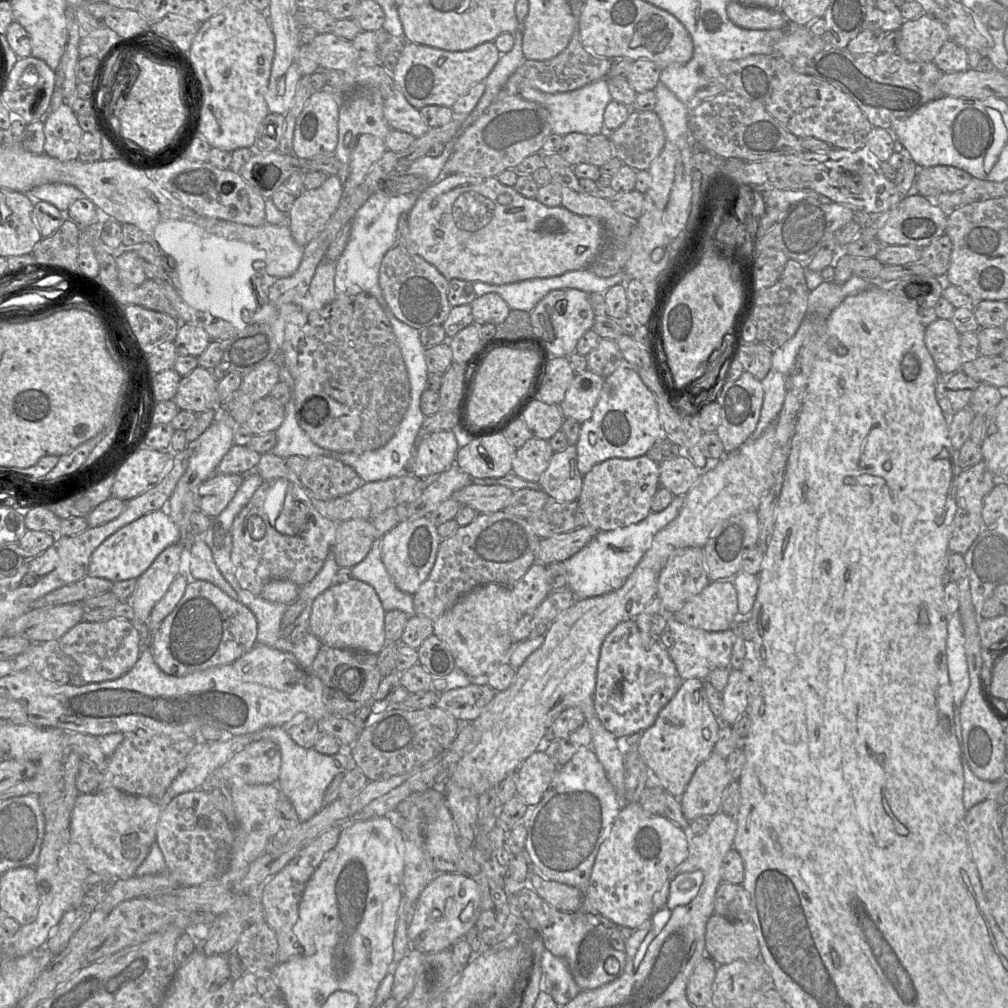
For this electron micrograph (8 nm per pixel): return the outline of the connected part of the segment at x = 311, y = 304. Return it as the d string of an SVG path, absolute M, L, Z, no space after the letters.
M324 259L319 264L308 292L299 302L303 310L321 309L336 298L335 273L336 265L334 261Z

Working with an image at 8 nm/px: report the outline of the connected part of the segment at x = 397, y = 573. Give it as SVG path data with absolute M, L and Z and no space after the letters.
M429 517L404 520L382 537L382 561L395 585L412 596L428 578L436 561L441 538Z

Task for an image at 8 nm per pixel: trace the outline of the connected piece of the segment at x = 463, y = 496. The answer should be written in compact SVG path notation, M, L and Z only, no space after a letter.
M470 484L453 493L451 498L455 499L462 506L470 506L479 514L489 514L502 511L510 502L513 490L502 485L480 485Z

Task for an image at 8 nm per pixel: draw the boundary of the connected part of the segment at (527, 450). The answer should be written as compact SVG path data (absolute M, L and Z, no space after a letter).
M531 437L522 447L516 449L512 472L530 483L538 483L553 453L549 440Z

